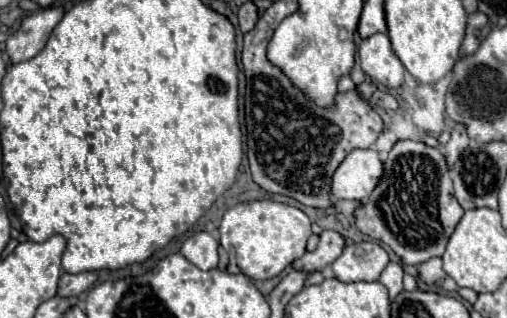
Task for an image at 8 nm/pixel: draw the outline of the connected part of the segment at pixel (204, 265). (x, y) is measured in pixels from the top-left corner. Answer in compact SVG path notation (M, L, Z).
M205 231L187 237L181 245L181 255L203 271L215 269L217 263L219 263L217 241L213 239L213 235L205 233Z

